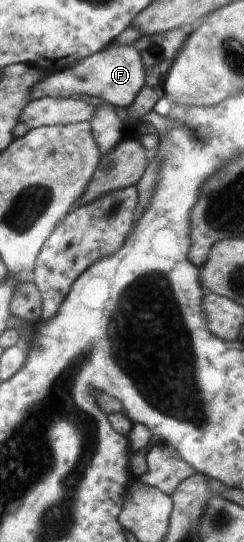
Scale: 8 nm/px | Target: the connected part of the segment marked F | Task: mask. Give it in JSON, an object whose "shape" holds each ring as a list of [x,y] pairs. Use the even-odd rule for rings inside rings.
{"shape":[[[112,45],[107,49],[97,52],[95,55],[87,56],[86,59],[74,61],[67,68],[52,73],[49,69],[44,79],[40,79],[31,87],[32,99],[50,97],[53,99],[76,99],[80,96],[98,96],[115,108],[129,108],[138,98],[140,90],[144,88],[146,72],[142,66],[140,55],[133,45]]]}

